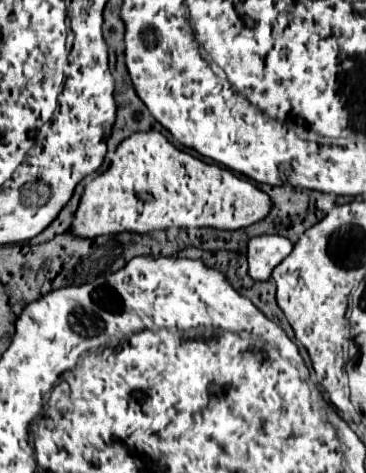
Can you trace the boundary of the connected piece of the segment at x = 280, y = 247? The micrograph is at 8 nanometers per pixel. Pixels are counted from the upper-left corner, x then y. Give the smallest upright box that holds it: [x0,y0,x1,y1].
[249,235,291,281]

